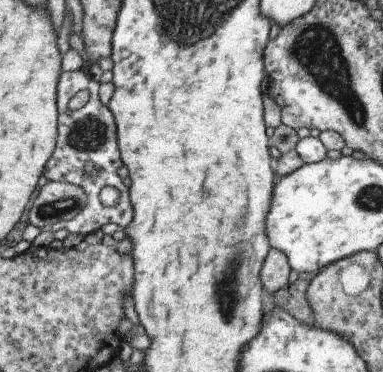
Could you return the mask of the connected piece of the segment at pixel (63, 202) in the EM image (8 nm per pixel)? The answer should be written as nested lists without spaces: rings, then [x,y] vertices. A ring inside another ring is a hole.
[[[47,181],[31,200],[27,222],[39,229],[47,229],[59,220],[73,218],[86,203],[84,192],[75,185]]]

